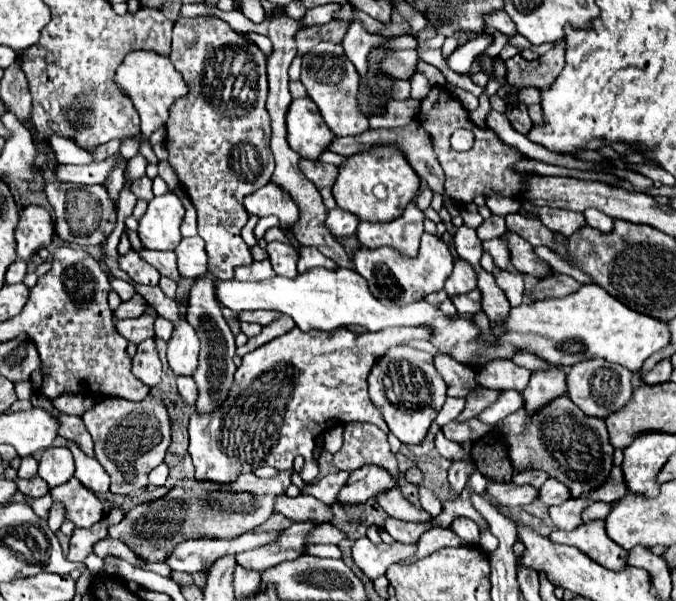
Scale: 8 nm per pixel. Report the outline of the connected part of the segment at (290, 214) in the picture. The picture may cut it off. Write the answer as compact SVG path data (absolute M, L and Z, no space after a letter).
M268 183L262 189L258 189L256 193L248 195L244 199L244 207L250 215L258 215L258 217L276 215L280 219L280 223L284 223L288 227L292 227L300 219L298 203L290 197L290 193L286 193L276 183Z

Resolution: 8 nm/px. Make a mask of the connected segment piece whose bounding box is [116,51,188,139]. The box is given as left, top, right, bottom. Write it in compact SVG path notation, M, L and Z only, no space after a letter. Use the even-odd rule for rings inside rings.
M134 51L126 55L126 61L122 61L118 73L116 73L116 81L118 87L124 89L126 95L130 95L130 99L134 101L134 107L138 109L140 121L142 121L142 135L148 139L152 131L156 131L158 127L162 127L166 123L168 117L168 109L170 105L184 97L188 93L186 83L182 73L174 67L174 63L170 61L170 57L166 55L158 55L154 51Z

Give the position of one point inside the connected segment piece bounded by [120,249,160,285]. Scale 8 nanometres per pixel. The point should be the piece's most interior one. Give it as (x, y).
(142, 272)

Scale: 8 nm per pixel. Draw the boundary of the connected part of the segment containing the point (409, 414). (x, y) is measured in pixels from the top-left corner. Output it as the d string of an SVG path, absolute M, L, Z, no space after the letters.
M394 347L382 355L368 377L370 399L382 413L388 429L404 445L420 445L426 437L430 423L446 401L446 383L432 363L432 355L412 347Z

